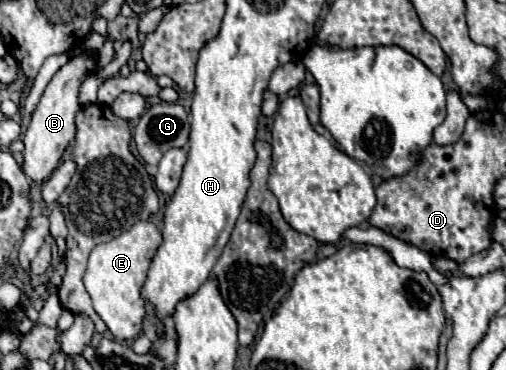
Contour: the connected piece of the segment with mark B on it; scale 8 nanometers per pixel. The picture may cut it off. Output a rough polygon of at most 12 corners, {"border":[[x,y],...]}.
{"border":[[75,54],[51,78],[29,124],[23,170],[35,184],[77,132],[79,86],[97,54]]}

